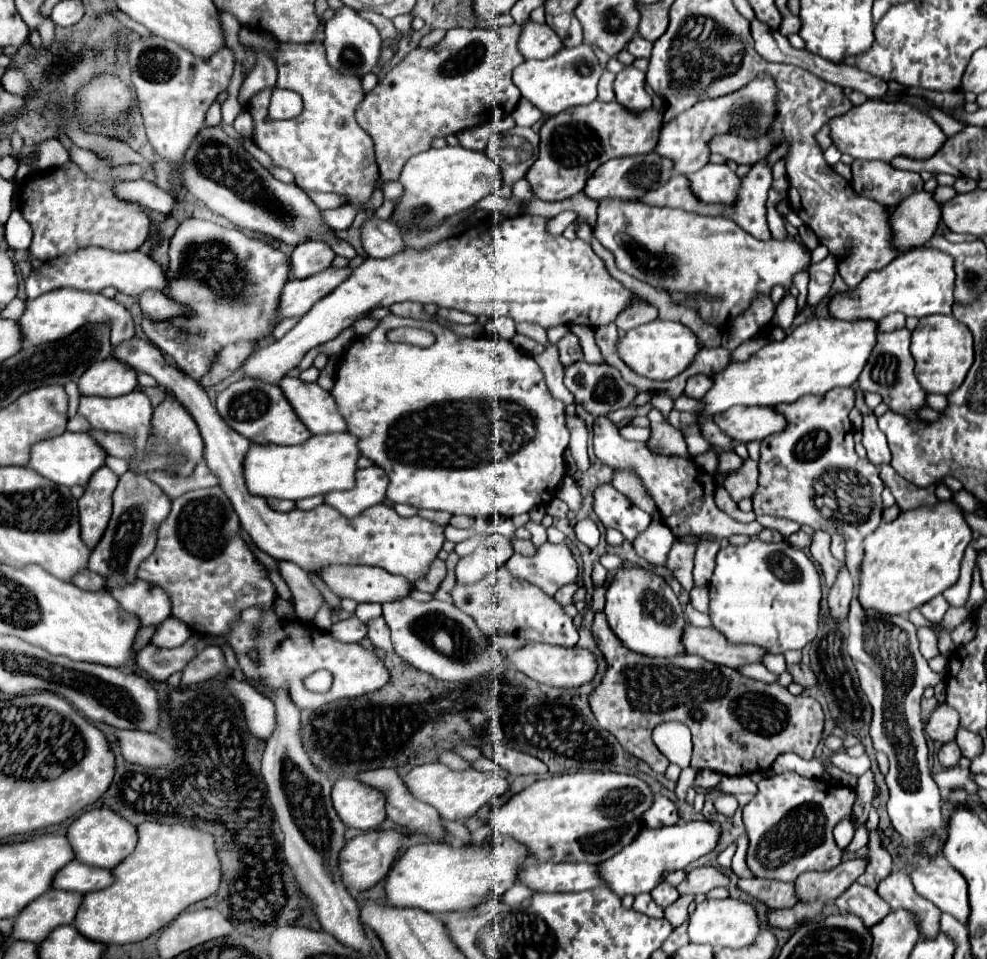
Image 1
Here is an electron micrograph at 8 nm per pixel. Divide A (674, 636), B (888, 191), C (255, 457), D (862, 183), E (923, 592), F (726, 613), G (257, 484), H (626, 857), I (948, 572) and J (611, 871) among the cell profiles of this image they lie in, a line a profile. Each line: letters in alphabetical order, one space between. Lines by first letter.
A
B D
C G
E I
F
H J

